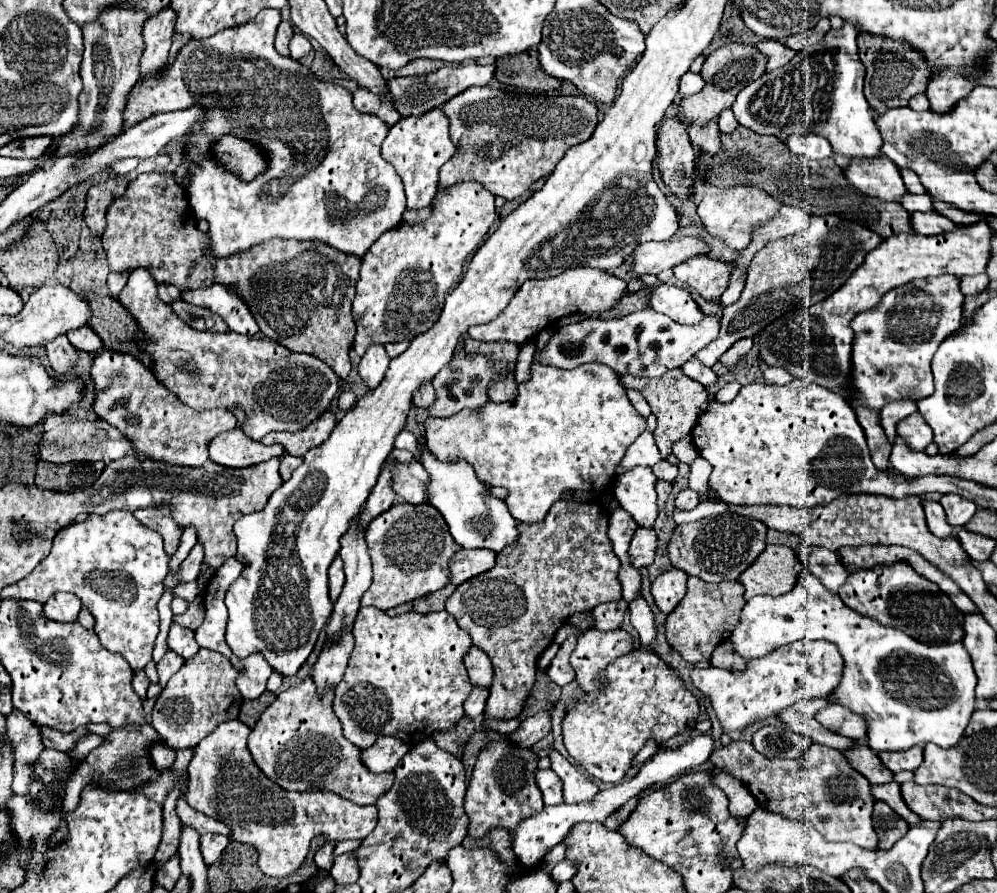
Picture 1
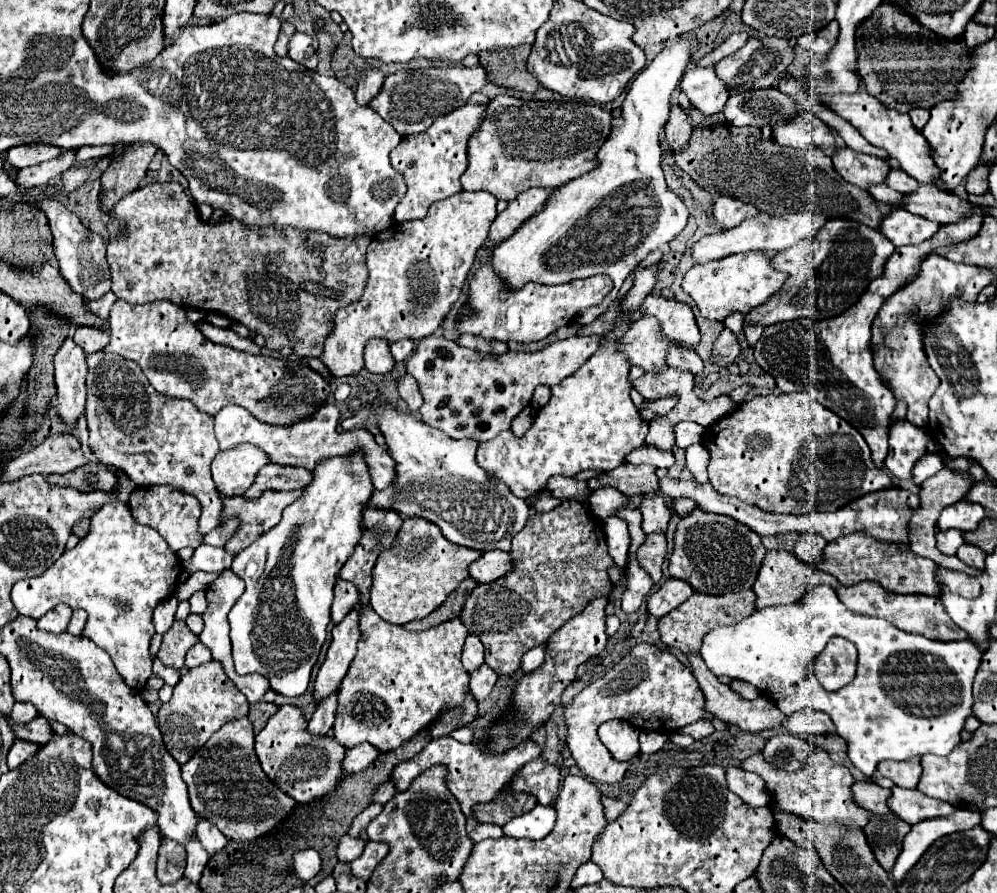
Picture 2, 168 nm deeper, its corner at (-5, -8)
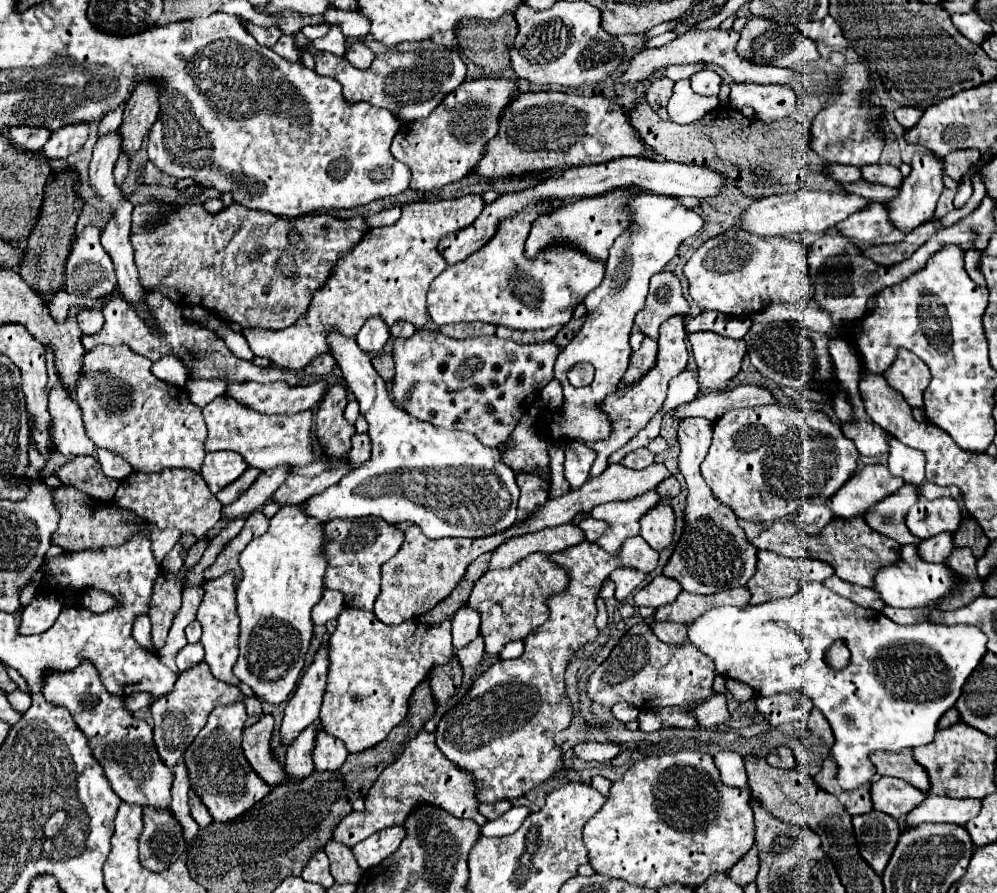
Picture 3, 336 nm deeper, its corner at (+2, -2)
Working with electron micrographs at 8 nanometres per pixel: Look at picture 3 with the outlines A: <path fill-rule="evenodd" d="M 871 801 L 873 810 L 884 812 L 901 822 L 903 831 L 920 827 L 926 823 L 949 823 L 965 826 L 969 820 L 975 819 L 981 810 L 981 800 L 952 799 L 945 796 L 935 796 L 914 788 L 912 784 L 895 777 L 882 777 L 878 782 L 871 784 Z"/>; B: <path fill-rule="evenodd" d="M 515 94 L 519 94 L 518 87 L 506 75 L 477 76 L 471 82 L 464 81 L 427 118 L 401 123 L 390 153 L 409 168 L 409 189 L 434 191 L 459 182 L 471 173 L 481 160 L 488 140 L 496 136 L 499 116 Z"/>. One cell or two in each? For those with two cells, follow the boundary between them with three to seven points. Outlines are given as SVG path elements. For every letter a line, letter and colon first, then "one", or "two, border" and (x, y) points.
A: two, border (927, 793), (924, 799), (901, 822)
B: one

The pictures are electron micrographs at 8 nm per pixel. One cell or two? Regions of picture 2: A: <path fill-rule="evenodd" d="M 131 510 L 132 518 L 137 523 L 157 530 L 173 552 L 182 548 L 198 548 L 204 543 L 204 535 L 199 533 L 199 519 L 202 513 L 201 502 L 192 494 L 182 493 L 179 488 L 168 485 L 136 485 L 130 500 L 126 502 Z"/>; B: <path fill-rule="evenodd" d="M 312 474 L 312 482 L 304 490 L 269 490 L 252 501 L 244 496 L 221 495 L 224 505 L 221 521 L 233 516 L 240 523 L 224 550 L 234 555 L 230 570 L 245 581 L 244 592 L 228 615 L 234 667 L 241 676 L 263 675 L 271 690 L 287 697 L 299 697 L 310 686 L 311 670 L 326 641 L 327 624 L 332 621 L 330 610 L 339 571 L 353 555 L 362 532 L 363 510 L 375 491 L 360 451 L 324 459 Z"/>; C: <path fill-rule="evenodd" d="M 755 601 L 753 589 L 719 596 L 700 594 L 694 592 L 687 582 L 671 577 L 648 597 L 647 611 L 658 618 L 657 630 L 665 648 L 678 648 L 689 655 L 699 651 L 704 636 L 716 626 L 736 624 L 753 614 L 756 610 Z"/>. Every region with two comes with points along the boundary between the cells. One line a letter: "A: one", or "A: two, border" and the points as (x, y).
A: one
B: two, border (303, 490), (302, 494), (281, 513), (280, 519), (273, 527), (261, 533), (234, 555)
C: two, border (694, 593), (671, 611), (658, 618)

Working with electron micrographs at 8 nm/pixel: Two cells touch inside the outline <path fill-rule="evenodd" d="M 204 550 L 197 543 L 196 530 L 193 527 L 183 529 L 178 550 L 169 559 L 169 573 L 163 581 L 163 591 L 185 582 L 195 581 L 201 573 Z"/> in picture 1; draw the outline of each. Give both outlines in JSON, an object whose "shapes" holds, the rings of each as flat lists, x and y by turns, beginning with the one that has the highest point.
{"shapes":[[[187,527,183,529,181,540,178,545,178,550,174,553,171,559,169,559,169,571,177,571,177,568,181,566,183,560,188,557,188,553,197,544,196,530,193,527]],[[197,543,188,553,188,557,182,561,177,571,169,571,163,581,163,591,172,590,173,587,185,582,195,581,201,573,201,565,203,565,204,550]]]}

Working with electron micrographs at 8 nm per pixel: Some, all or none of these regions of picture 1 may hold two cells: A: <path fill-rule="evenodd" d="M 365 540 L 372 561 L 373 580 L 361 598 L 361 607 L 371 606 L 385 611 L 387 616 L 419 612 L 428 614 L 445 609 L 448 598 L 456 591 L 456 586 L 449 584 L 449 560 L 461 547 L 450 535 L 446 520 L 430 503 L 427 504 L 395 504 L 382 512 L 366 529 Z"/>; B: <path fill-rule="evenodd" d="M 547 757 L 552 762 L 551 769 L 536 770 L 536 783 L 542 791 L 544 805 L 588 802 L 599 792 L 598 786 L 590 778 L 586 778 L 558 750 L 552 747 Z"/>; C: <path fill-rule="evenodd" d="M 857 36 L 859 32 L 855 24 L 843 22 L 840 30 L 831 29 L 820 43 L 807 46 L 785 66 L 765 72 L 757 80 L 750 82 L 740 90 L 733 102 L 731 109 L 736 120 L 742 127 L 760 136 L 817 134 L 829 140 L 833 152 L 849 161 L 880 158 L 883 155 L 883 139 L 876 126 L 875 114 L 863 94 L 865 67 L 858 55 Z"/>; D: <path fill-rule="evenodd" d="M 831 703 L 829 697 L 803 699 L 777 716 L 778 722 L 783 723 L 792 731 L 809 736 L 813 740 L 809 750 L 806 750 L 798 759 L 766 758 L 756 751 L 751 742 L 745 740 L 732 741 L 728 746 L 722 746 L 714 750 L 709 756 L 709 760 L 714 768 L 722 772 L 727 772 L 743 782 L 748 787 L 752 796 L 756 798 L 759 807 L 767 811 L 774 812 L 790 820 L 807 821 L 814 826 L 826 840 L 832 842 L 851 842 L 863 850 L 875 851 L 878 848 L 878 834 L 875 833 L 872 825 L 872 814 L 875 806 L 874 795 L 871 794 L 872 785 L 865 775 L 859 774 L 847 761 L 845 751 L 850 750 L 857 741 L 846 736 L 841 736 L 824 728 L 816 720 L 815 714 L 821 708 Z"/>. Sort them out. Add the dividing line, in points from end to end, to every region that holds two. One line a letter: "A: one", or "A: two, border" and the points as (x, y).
A: two, border (448, 584), (446, 583), (435, 591), (395, 605), (385, 611)
B: two, border (550, 769), (561, 782), (564, 802)
C: one
D: two, border (813, 743), (822, 743), (844, 753)

